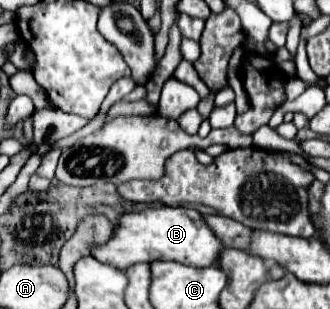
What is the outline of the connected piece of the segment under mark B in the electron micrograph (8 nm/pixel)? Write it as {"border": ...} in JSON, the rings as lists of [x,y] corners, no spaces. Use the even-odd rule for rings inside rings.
{"border":[[[160,207],[124,215],[110,243],[100,245],[92,255],[116,269],[128,269],[130,265],[152,261],[178,261],[192,267],[210,267],[216,265],[222,249],[222,239],[206,225],[202,213],[186,207]]]}

